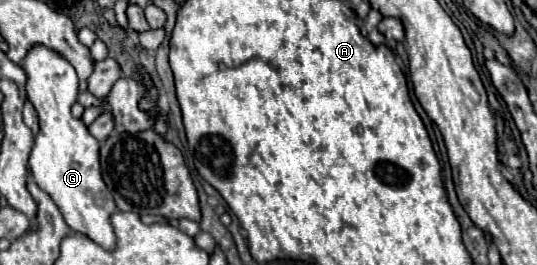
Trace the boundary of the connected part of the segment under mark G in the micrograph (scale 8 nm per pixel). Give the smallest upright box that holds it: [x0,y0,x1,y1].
[21,45,117,249]

